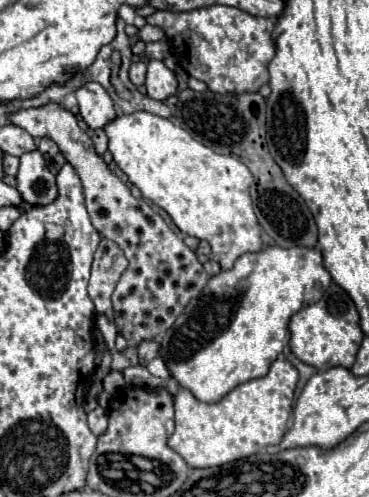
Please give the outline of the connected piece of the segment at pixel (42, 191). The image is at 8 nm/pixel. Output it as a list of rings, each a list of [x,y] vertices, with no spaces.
[[[36,149],[20,157],[20,169],[16,175],[18,191],[24,201],[32,205],[46,205],[56,199],[54,175],[44,163],[44,155]]]

